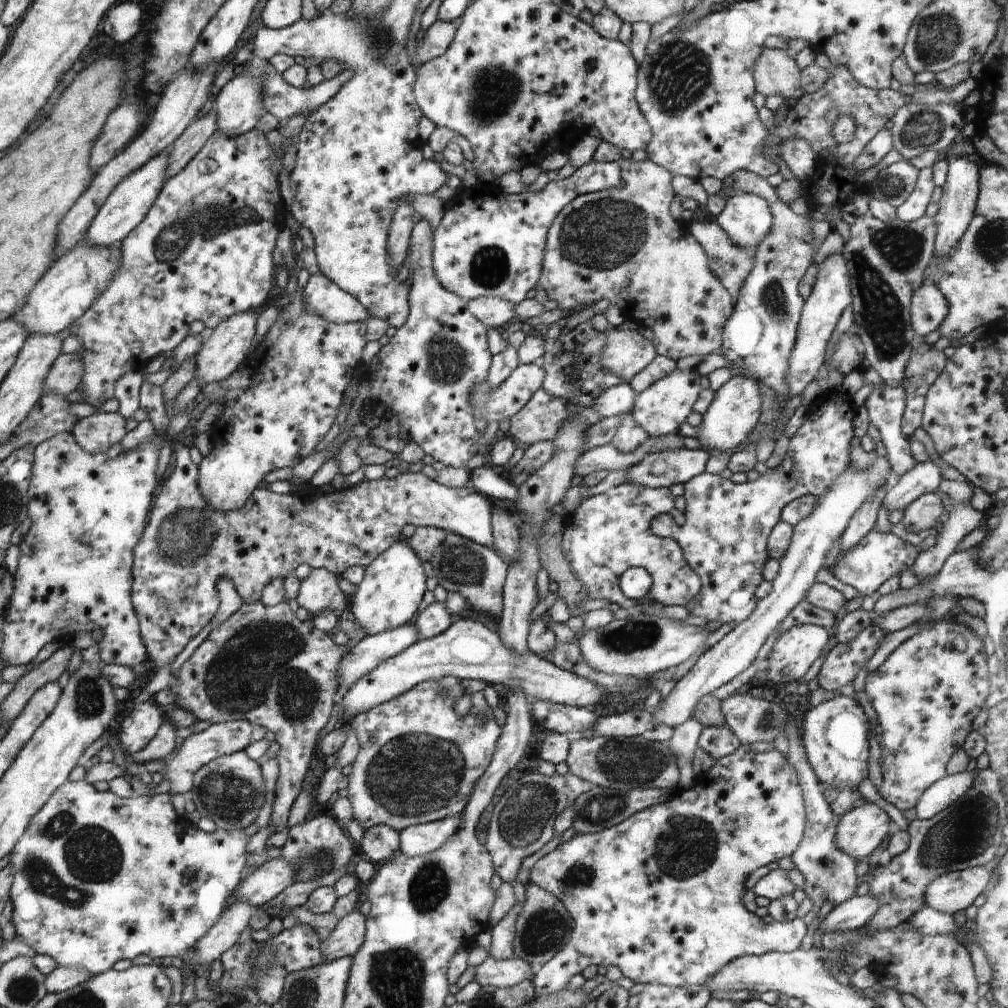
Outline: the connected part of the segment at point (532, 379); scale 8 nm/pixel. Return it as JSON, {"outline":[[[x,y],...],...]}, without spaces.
{"outline":[[[536,363],[519,364],[499,387],[482,383],[471,394],[473,415],[488,422],[502,422],[516,414],[544,384],[545,370]]]}

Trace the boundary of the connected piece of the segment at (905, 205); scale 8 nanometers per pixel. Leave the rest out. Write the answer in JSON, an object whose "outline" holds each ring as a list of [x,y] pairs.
{"outline":[[[932,167],[919,169],[915,187],[909,197],[897,208],[897,217],[910,222],[924,215],[934,187]]]}

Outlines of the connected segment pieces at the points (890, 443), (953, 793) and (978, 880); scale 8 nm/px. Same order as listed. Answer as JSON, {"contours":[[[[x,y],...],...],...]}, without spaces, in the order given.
{"contours":[[[[880,383],[872,388],[863,405],[868,410],[869,422],[880,431],[892,470],[902,476],[917,463],[910,453],[910,442],[904,438],[901,429],[905,411],[904,389],[899,384]]],[[[964,771],[946,775],[929,786],[918,799],[915,806],[918,819],[928,820],[942,812],[956,799],[964,796],[974,784],[975,771]]],[[[986,866],[952,871],[945,874],[945,876],[935,878],[935,881],[930,883],[927,889],[924,889],[923,898],[925,904],[930,908],[953,915],[955,912],[966,910],[968,906],[972,905],[988,882],[990,882],[990,869]]]]}

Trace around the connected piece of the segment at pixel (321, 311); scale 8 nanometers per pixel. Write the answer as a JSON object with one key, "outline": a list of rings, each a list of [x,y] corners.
{"outline":[[[322,273],[310,275],[303,294],[308,310],[331,323],[365,323],[370,317],[363,303]]]}

